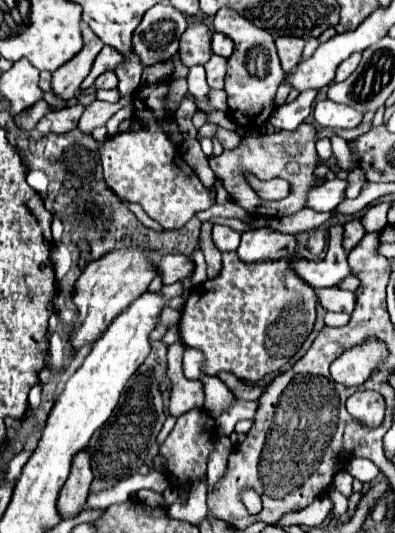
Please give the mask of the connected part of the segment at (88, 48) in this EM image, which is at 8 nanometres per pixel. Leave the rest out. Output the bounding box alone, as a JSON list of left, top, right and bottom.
[51,27,103,99]

